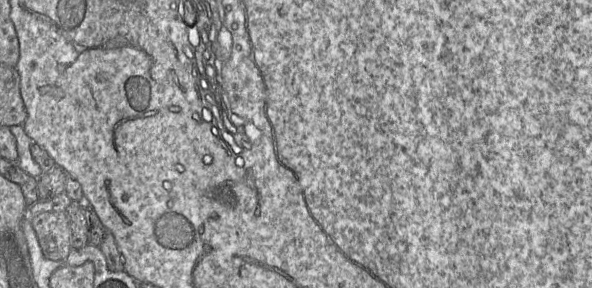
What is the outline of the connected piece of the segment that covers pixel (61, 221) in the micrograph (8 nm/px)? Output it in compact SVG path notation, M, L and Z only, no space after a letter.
M66 211L42 212L31 217L40 248L46 259L65 261L71 247L71 228Z

